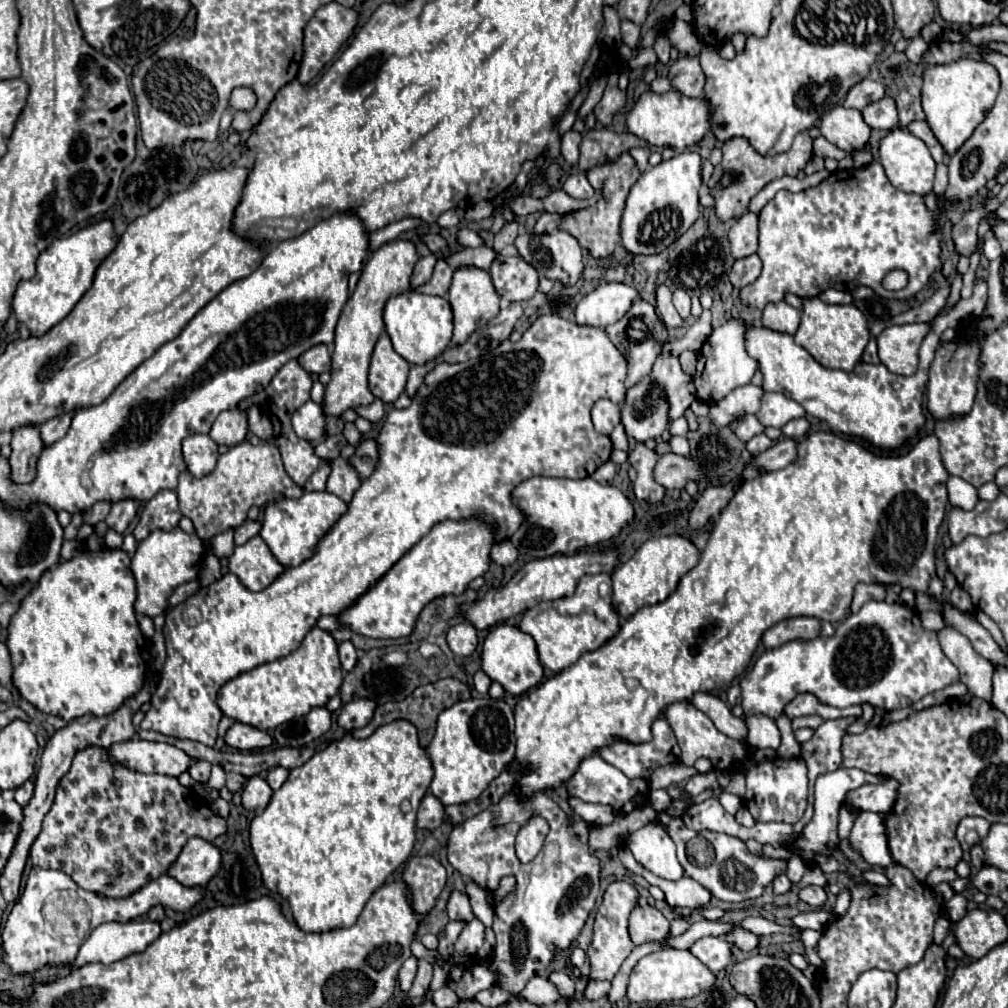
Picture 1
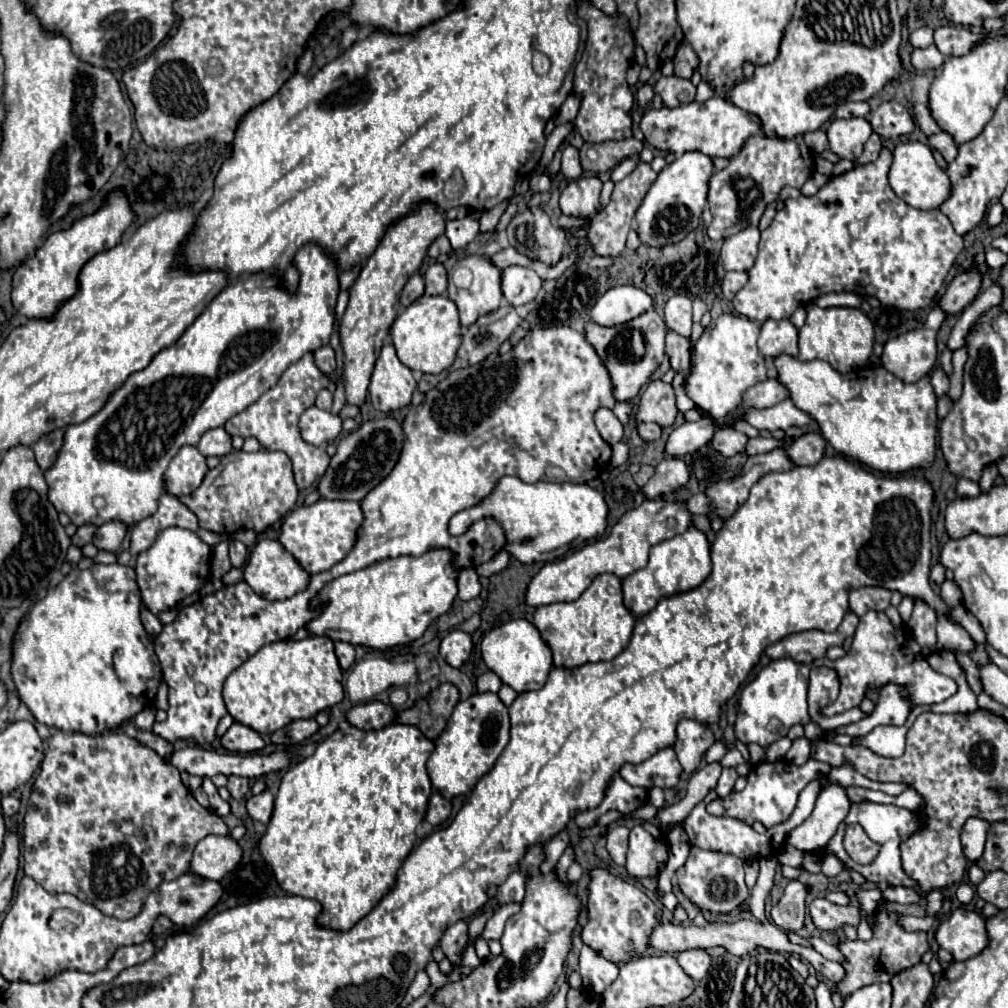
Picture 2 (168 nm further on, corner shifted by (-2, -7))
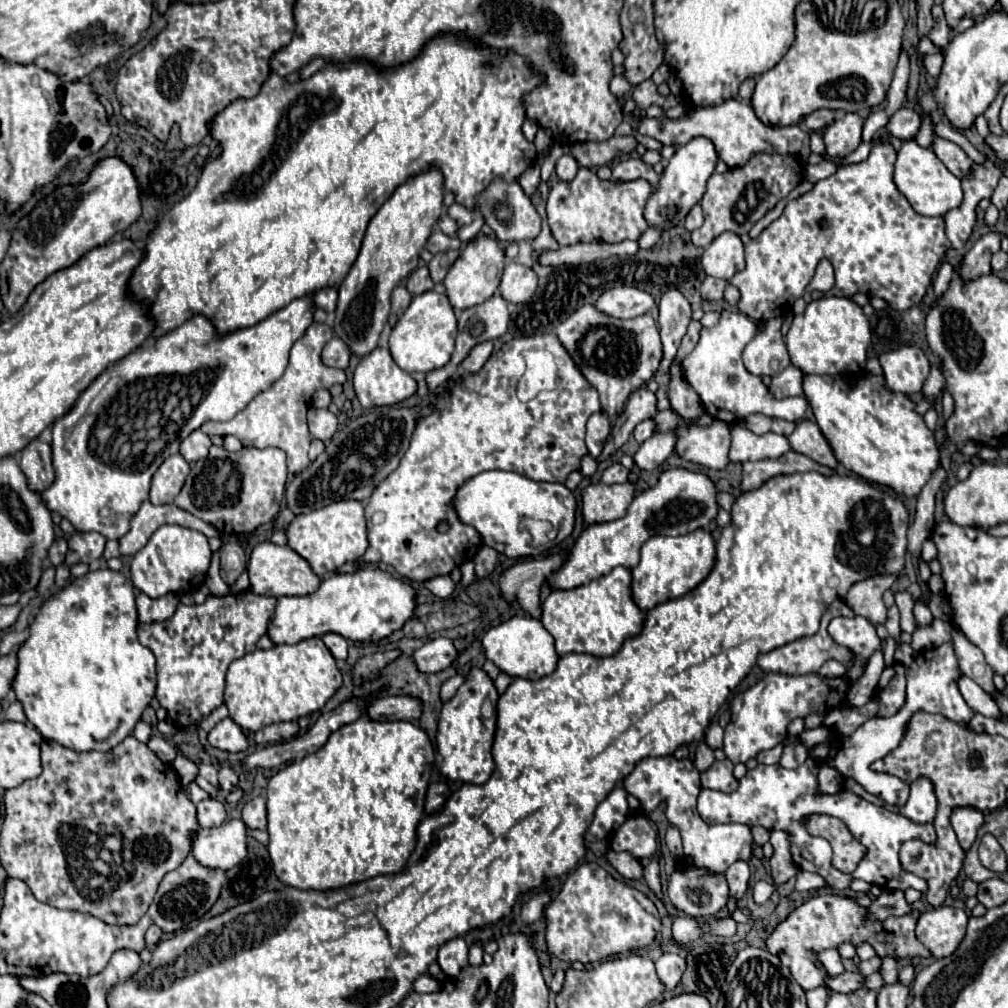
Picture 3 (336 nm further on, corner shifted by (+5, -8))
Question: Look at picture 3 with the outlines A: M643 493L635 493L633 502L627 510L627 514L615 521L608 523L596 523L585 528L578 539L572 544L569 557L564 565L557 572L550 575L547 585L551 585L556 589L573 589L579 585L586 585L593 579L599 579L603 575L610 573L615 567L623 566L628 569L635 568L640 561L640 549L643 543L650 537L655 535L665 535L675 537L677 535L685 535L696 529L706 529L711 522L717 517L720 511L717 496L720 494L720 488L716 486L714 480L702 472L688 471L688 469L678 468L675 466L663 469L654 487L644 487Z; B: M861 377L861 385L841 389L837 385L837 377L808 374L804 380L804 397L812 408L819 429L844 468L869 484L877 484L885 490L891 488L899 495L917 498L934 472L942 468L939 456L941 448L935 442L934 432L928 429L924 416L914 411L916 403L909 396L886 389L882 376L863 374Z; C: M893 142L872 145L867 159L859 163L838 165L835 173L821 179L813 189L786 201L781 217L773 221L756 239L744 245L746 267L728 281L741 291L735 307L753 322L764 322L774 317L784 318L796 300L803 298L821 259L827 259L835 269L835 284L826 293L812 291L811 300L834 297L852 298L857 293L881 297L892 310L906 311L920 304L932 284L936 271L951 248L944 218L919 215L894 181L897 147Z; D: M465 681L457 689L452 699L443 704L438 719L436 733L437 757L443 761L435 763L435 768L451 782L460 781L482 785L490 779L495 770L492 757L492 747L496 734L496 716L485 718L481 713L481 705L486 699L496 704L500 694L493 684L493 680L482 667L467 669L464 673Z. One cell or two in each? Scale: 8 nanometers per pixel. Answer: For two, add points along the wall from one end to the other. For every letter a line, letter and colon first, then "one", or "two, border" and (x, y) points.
A: one
B: one
C: one
D: one

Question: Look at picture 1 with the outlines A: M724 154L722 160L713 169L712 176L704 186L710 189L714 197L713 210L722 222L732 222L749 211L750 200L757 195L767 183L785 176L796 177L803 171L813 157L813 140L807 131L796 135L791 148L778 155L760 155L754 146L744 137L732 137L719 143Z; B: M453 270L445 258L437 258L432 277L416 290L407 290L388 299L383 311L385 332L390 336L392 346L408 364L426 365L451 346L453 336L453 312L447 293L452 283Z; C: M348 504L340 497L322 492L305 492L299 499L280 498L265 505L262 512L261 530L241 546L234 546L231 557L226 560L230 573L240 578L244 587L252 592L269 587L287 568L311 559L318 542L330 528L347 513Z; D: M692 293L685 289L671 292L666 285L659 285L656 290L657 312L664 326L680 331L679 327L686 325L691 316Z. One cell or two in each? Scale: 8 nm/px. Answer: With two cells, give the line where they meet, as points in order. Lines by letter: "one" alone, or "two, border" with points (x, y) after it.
A: one
B: two, border (414, 290), (430, 294), (445, 297)
C: two, border (260, 534), (269, 550), (287, 567)
D: two, border (673, 292), (671, 302), (676, 312), (687, 321)

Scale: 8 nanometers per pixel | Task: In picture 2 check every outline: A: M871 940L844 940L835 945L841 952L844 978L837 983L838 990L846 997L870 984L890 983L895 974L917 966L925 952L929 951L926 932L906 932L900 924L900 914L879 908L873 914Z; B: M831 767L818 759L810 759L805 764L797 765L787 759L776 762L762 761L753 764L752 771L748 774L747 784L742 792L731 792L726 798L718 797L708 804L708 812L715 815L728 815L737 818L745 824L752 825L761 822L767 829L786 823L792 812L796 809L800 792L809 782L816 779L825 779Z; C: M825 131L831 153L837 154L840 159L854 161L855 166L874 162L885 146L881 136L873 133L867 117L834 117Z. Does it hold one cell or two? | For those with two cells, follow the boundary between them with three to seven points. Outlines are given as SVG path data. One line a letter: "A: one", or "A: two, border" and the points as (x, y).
A: one
B: one
C: two, border (873, 133), (863, 144), (861, 154), (855, 161)

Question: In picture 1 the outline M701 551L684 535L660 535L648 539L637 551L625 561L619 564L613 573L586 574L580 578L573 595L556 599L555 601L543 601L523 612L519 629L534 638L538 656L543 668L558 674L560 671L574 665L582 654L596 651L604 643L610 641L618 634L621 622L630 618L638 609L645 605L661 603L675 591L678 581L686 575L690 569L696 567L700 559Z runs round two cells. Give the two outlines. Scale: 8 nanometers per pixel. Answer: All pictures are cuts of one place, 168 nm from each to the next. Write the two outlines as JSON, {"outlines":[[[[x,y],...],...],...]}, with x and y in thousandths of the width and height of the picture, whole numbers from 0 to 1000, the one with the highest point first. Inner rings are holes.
{"outlines":[[[[655,531],[643,535],[632,547],[606,568],[607,598],[616,615],[625,613],[640,600],[656,598],[670,586],[673,576],[690,563],[695,547],[679,531]]],[[[581,569],[568,590],[539,596],[519,607],[515,624],[530,633],[539,663],[554,669],[573,657],[577,649],[591,646],[613,629],[617,615],[607,598],[607,589],[606,569]]]]}

